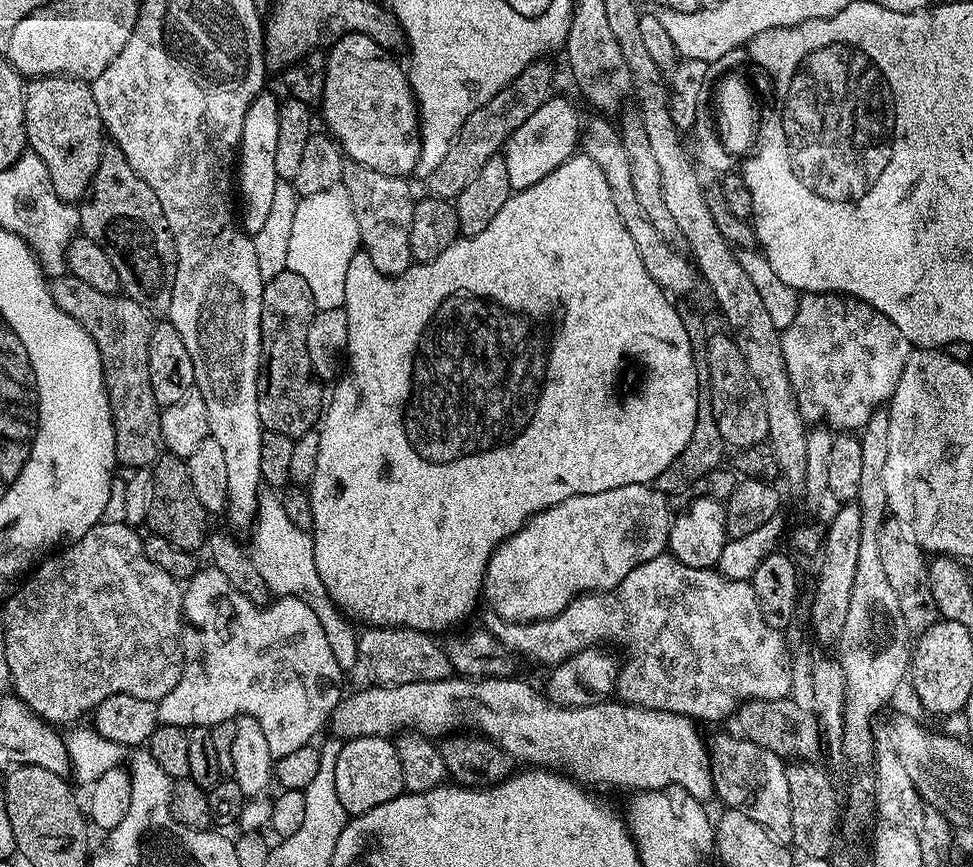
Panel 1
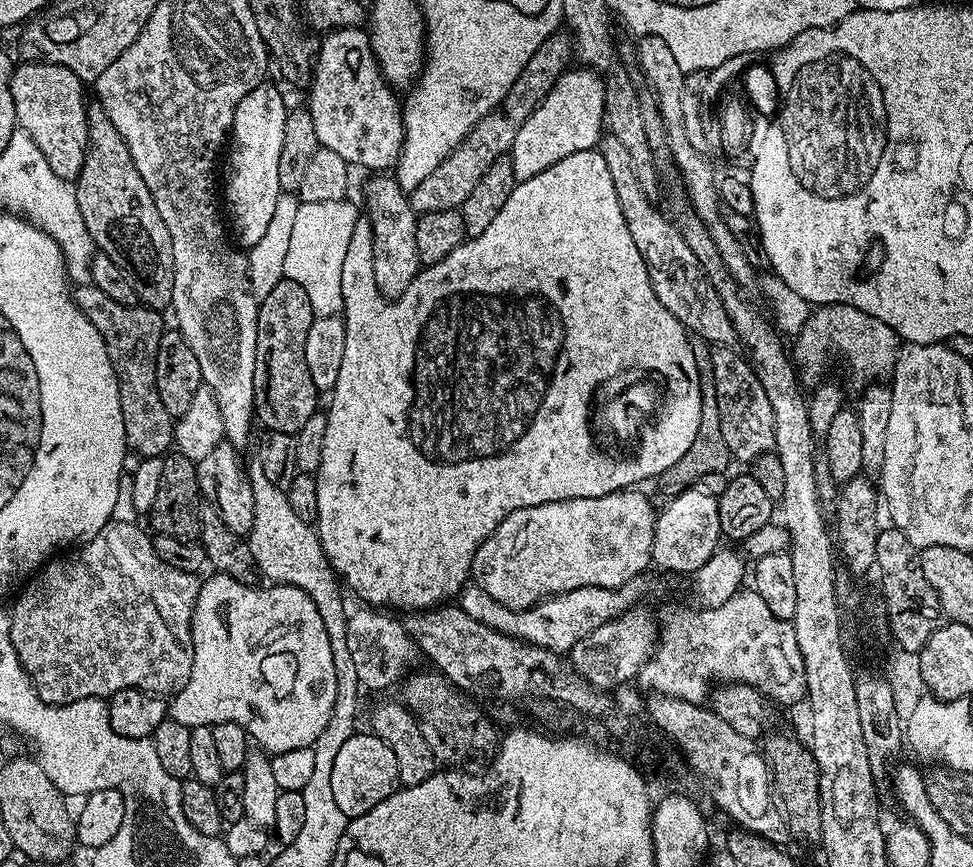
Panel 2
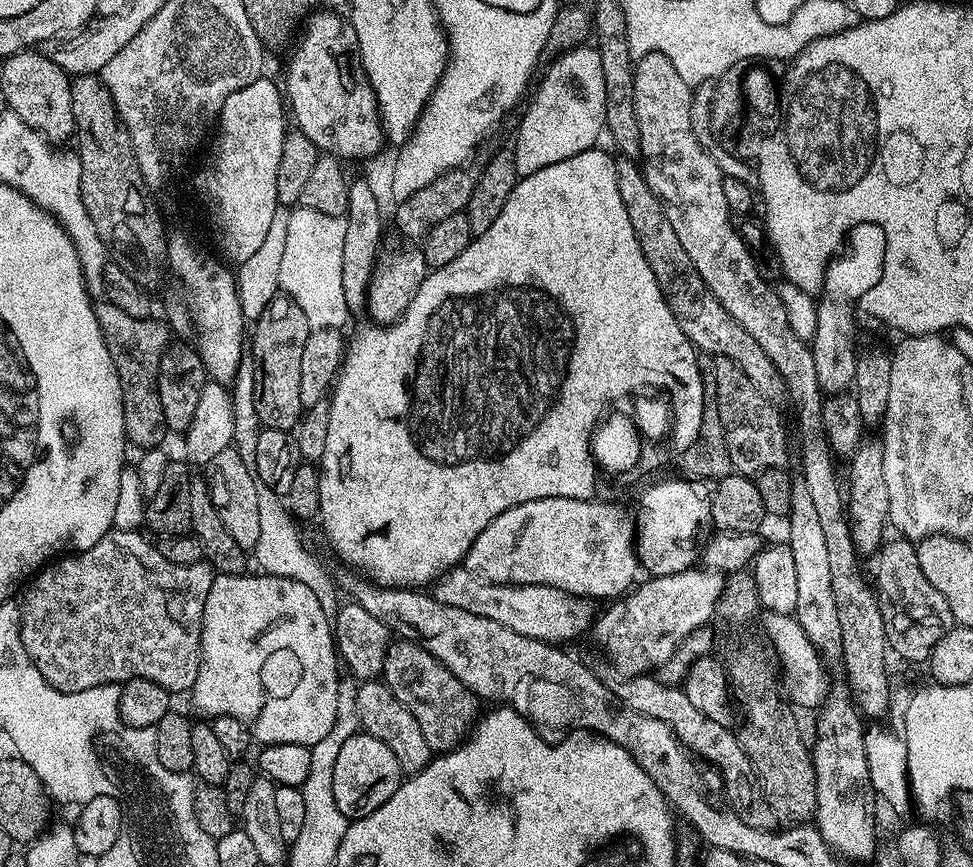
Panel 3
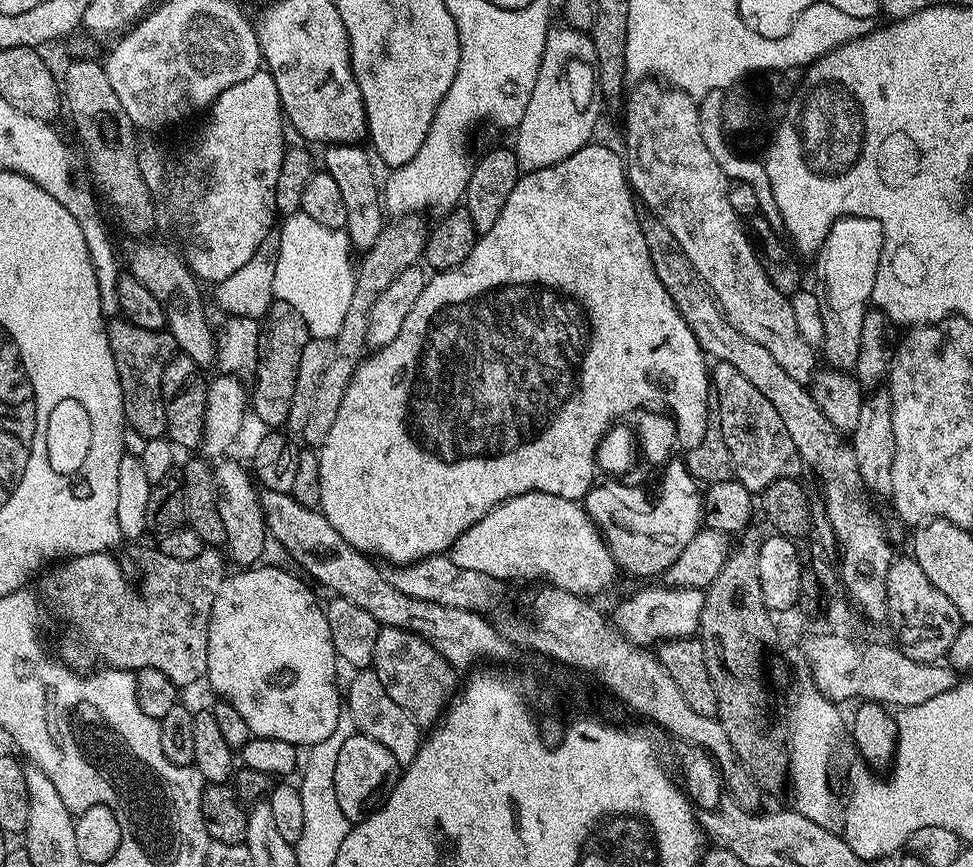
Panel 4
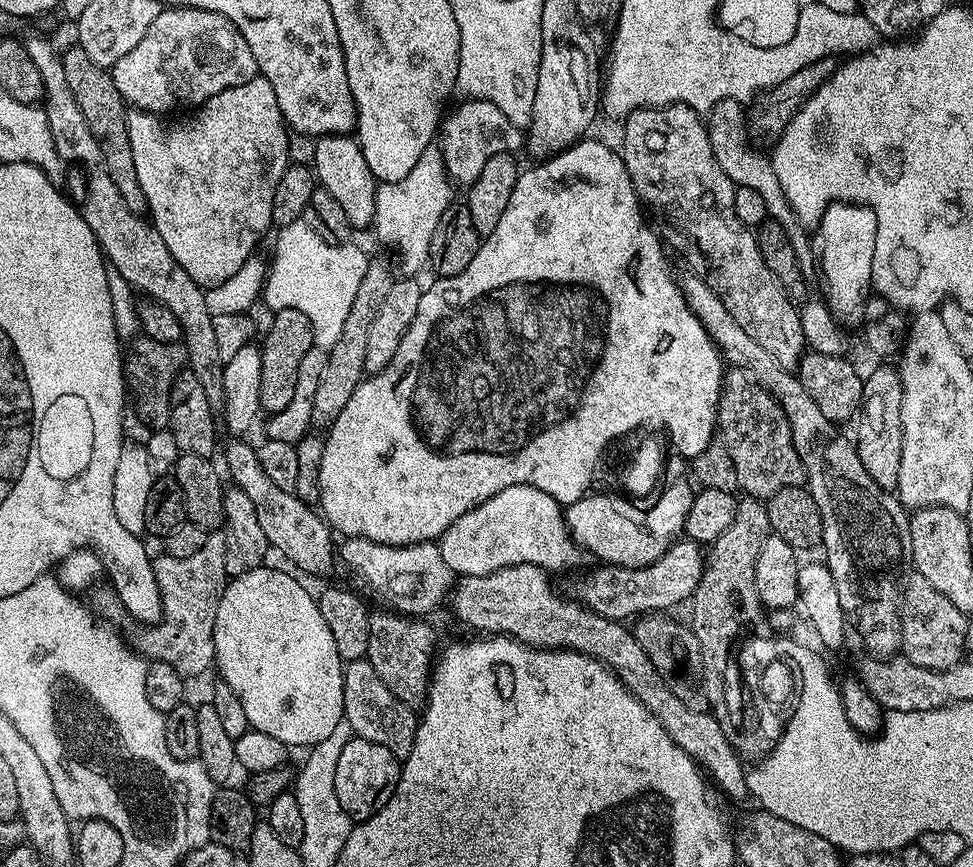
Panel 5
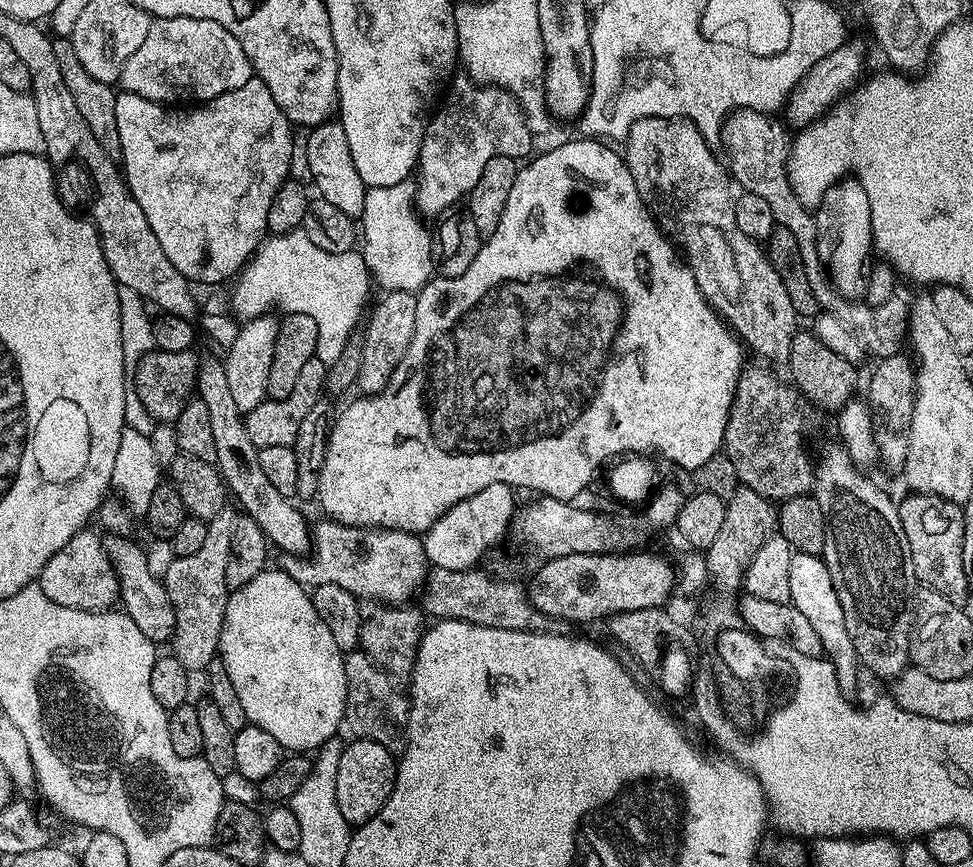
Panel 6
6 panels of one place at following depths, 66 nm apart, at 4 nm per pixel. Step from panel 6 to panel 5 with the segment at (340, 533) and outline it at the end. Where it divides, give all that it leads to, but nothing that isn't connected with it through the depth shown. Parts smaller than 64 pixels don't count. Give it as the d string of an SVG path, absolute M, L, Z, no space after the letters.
M350 536L347 537L343 541L344 545L339 545L338 548L338 560L345 564L346 567L349 568L350 571L356 572L356 576L361 580L362 583L365 584L368 588L373 588L374 591L377 592L378 595L381 596L382 599L385 600L385 605L391 606L395 611L406 615L406 616L414 616L417 618L427 617L429 614L427 612L432 612L436 607L439 606L440 603L445 603L446 597L451 593L452 586L454 583L454 574L450 570L450 566L446 566L446 562L442 562L442 554L440 553L440 545L436 542L425 542L422 544L379 544L378 542L374 542L373 540L367 540L366 538L362 538L361 536Z

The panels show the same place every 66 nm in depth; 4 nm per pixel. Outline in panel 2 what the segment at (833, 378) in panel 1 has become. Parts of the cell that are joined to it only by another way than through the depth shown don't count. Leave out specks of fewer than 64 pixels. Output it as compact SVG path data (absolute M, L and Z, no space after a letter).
M822 304L813 307L808 314L806 326L802 326L802 330L797 332L794 337L796 343L796 356L794 352L794 364L797 369L803 370L808 368L808 372L812 376L823 377L824 359L827 358L828 352L840 352L840 356L846 363L852 367L852 372L856 376L861 376L864 382L872 382L880 378L884 372L896 367L896 353L902 347L902 341L896 335L894 330L890 330L890 326L886 326L886 322L878 322L878 318L874 318L870 314L866 314L862 310L858 310L853 304Z

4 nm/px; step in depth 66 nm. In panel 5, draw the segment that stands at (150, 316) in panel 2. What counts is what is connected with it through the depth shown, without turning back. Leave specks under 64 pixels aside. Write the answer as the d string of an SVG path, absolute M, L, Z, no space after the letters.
M136 338L131 341L124 362L124 382L127 395L130 397L131 411L136 412L142 422L148 424L152 430L168 428L170 418L170 398L172 387L177 376L185 371L188 355L183 343L163 344L147 338Z

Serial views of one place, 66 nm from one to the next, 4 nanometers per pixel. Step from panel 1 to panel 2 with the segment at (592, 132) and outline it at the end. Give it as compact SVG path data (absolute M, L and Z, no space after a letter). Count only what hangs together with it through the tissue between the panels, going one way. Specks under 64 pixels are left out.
M604 134L600 137L598 151L602 158L606 158L610 179L614 182L614 194L618 194L618 207L622 209L622 218L626 218L626 227L630 230L630 238L634 238L634 246L638 246L638 254L642 254L642 262L646 262L647 276L650 286L654 286L654 294L658 294L658 302L662 302L662 306L678 318L685 331L702 337L713 346L733 345L737 341L736 331L726 308L722 306L722 298L718 298L690 246L686 246L686 238L682 238L679 228L652 205L655 204L653 197L642 190L626 146L622 146L618 138Z

